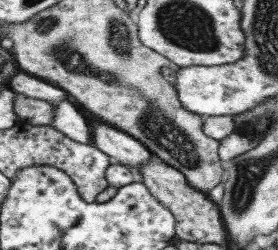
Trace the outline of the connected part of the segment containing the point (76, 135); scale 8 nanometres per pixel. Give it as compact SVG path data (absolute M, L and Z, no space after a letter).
M69 100L53 104L54 120L50 126L60 130L66 137L74 141L92 144L91 124L82 115L82 111L69 102Z

